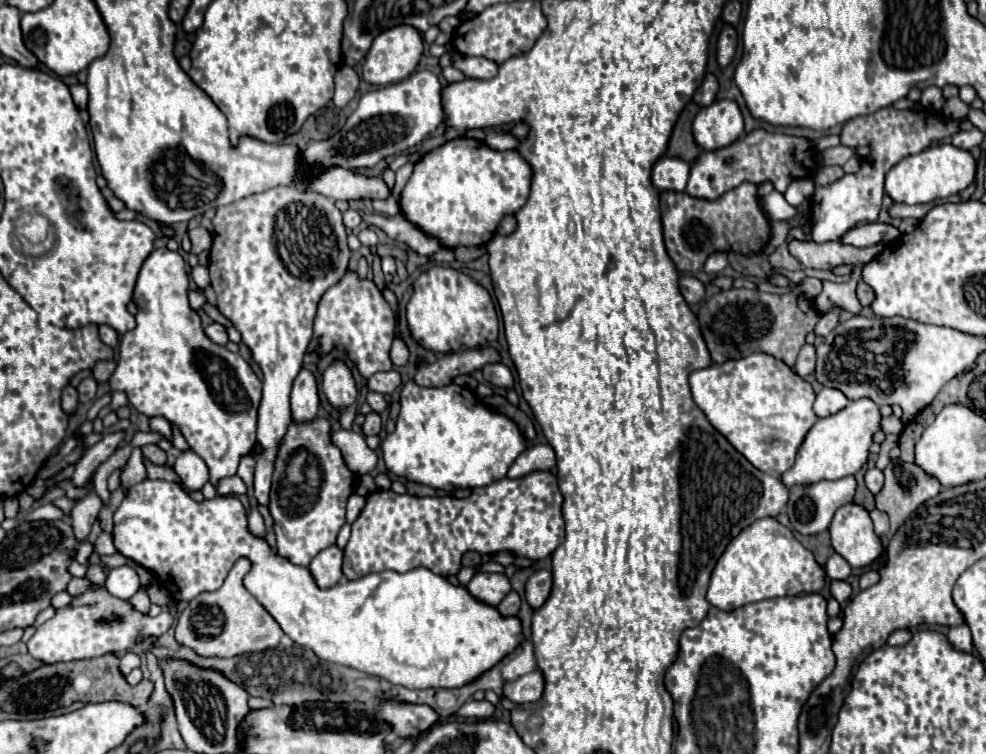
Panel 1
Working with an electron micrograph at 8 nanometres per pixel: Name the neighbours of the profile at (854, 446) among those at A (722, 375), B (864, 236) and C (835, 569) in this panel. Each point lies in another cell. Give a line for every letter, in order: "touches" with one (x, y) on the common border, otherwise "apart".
A: touches (799, 446)
B: apart
C: apart

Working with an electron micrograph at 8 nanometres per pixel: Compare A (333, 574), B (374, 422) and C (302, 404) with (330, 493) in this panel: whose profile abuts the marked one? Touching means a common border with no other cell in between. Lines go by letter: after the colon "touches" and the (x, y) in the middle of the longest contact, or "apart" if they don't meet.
A: touches (320, 551)
B: apart
C: touches (305, 422)

